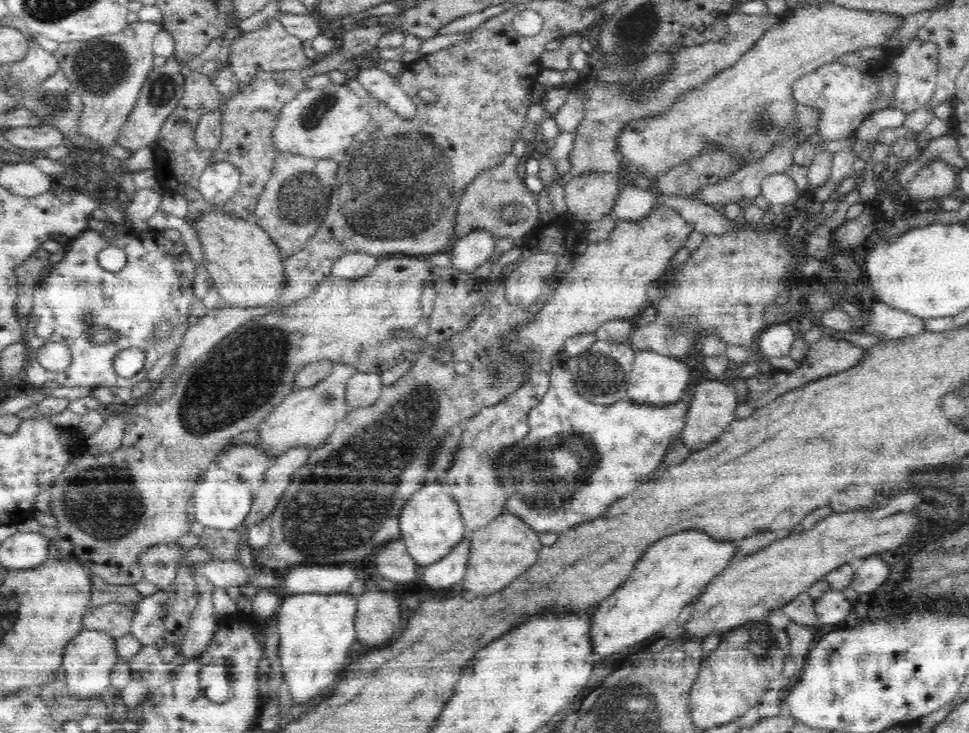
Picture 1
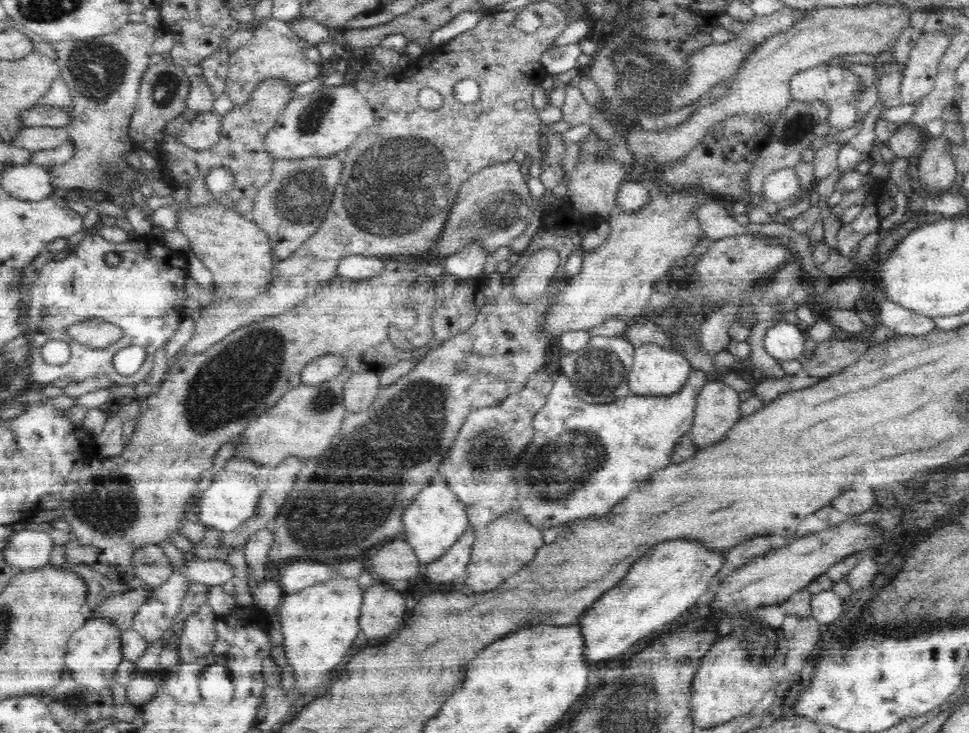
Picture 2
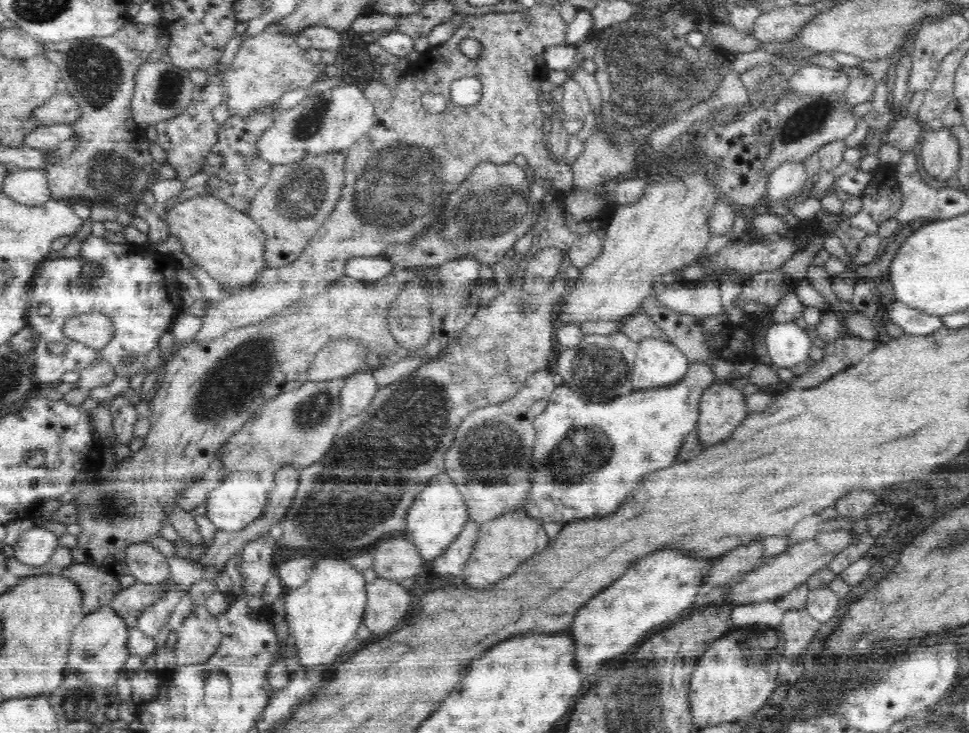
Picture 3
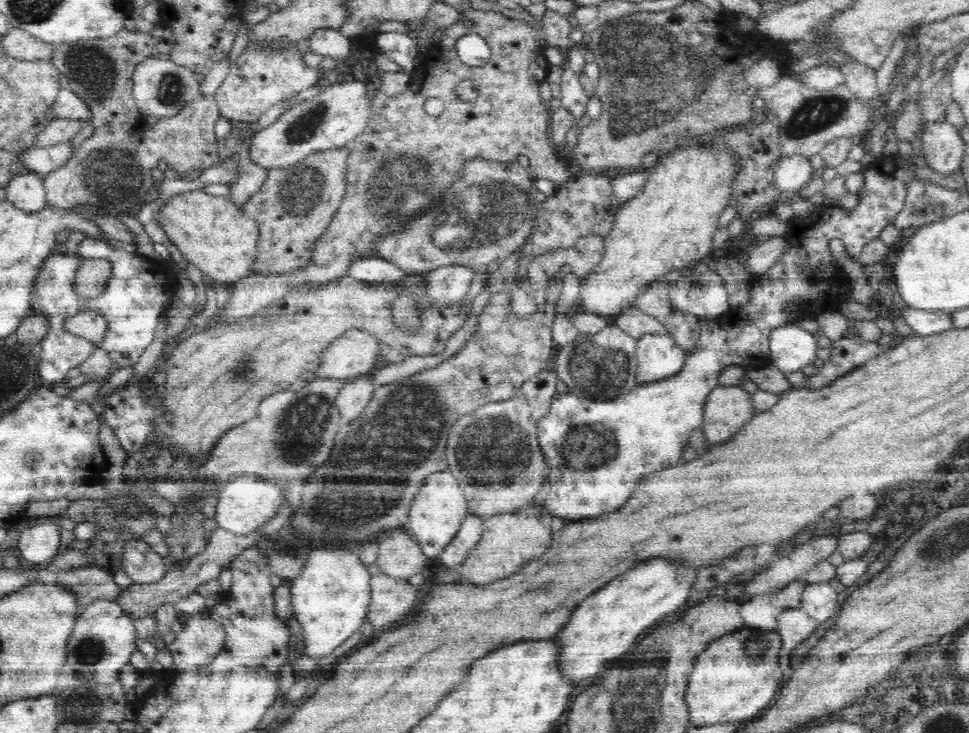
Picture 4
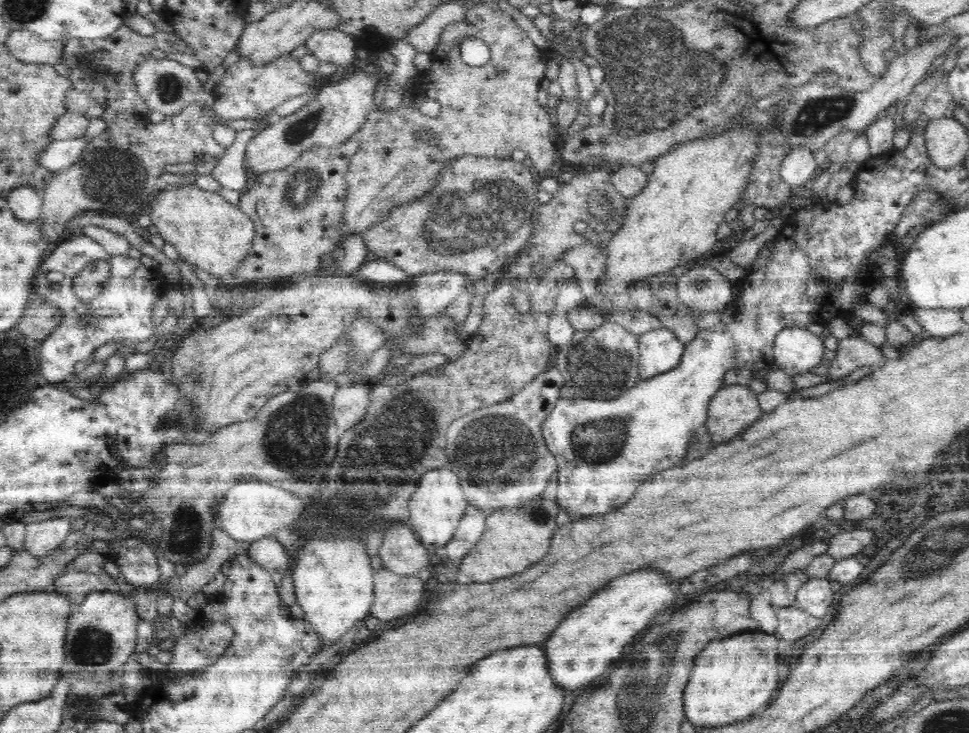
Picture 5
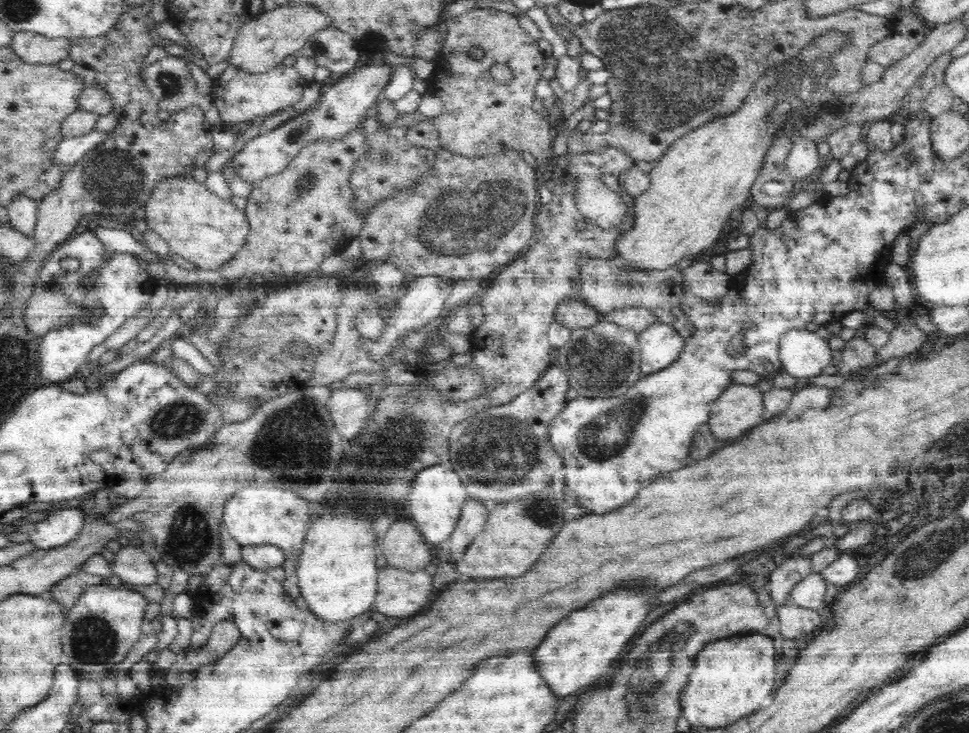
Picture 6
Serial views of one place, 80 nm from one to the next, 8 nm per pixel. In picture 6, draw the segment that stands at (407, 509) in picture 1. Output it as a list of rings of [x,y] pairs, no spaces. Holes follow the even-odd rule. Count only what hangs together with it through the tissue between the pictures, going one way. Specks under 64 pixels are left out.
[[[436,464],[420,470],[410,484],[410,498],[407,507],[412,514],[411,520],[416,523],[416,528],[422,533],[426,544],[438,547],[450,538],[457,522],[460,520],[460,510],[468,500],[468,492],[464,490],[462,480],[448,464]]]

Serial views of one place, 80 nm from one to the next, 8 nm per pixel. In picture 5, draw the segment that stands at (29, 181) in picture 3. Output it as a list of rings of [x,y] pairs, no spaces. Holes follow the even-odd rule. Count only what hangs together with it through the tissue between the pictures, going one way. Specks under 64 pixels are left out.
[[[18,185],[7,194],[9,209],[22,221],[38,221],[42,210],[41,191],[30,185]]]

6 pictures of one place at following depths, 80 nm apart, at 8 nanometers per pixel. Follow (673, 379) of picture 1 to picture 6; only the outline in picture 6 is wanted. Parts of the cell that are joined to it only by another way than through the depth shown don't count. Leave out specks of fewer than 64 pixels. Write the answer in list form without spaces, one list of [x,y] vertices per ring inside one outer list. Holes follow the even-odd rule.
[[[654,322],[653,326],[640,333],[638,344],[643,376],[658,372],[676,362],[685,341],[685,338],[682,338],[672,326],[661,322]]]

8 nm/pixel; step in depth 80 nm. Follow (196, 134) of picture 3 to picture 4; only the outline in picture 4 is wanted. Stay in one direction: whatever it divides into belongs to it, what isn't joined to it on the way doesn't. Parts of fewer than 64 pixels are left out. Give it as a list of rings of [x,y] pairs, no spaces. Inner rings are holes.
[[[122,29],[120,32],[114,34],[114,36],[104,37],[104,38],[93,38],[85,39],[82,41],[58,43],[55,45],[54,52],[52,53],[51,59],[49,60],[51,64],[62,73],[69,80],[68,87],[74,91],[74,94],[77,94],[83,101],[86,106],[90,109],[91,117],[88,121],[88,124],[92,124],[94,132],[92,136],[85,139],[79,146],[75,147],[73,155],[66,161],[66,164],[63,164],[59,169],[53,170],[45,175],[44,178],[44,188],[46,189],[46,200],[48,205],[52,207],[58,207],[58,209],[70,209],[78,206],[79,204],[94,204],[97,208],[104,212],[109,213],[112,216],[118,216],[119,214],[135,213],[142,205],[144,205],[147,200],[152,196],[155,186],[157,185],[156,181],[151,177],[152,168],[156,168],[158,160],[164,160],[169,165],[170,169],[173,169],[179,174],[184,174],[189,170],[196,170],[196,168],[205,169],[210,165],[217,164],[218,155],[217,155],[217,138],[214,134],[215,122],[220,116],[220,111],[218,110],[218,105],[216,105],[215,95],[200,95],[196,97],[192,102],[189,102],[185,107],[182,107],[180,113],[176,116],[169,116],[168,118],[160,118],[153,127],[144,128],[142,125],[141,116],[138,112],[138,106],[136,106],[135,101],[133,100],[133,74],[137,66],[147,59],[151,58],[152,50],[154,50],[154,40],[152,39],[151,33],[146,32],[134,32],[127,29]]]

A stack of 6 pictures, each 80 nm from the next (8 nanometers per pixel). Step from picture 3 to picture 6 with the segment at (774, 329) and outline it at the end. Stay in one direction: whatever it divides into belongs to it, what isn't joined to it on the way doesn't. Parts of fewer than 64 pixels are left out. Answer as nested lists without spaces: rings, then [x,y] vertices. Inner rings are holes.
[[[793,329],[780,337],[778,354],[781,362],[781,370],[796,378],[812,378],[822,374],[822,368],[831,364],[832,349],[828,345],[828,339],[820,338],[816,332]]]

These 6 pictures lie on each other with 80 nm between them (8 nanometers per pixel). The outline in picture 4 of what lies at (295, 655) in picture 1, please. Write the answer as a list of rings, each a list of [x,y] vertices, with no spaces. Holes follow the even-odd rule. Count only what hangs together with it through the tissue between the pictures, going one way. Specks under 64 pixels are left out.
[[[354,545],[313,548],[298,578],[290,582],[293,617],[301,628],[303,654],[320,659],[332,654],[366,620],[371,601],[371,576],[354,553]]]

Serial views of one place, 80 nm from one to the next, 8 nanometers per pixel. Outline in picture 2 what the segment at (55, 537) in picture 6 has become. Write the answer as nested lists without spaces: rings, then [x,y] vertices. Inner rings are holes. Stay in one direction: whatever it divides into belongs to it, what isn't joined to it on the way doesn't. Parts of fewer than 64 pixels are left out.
[[[22,529],[14,532],[6,541],[8,545],[3,549],[4,560],[22,571],[47,565],[55,547],[52,538],[44,530]]]

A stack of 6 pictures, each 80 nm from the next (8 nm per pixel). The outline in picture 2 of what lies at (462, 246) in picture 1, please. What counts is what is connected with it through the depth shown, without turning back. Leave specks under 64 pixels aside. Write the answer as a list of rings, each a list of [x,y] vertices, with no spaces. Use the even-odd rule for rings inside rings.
[[[472,241],[453,255],[444,258],[442,265],[451,276],[464,280],[476,279],[483,276],[486,258],[488,258],[486,249],[478,241]]]

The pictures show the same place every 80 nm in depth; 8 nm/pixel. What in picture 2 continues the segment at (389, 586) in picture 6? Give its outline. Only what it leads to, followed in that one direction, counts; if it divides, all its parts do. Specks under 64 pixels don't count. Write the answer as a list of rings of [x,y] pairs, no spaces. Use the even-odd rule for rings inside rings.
[[[386,582],[368,586],[363,592],[359,630],[368,640],[384,638],[396,632],[404,620],[404,596],[386,586]]]

